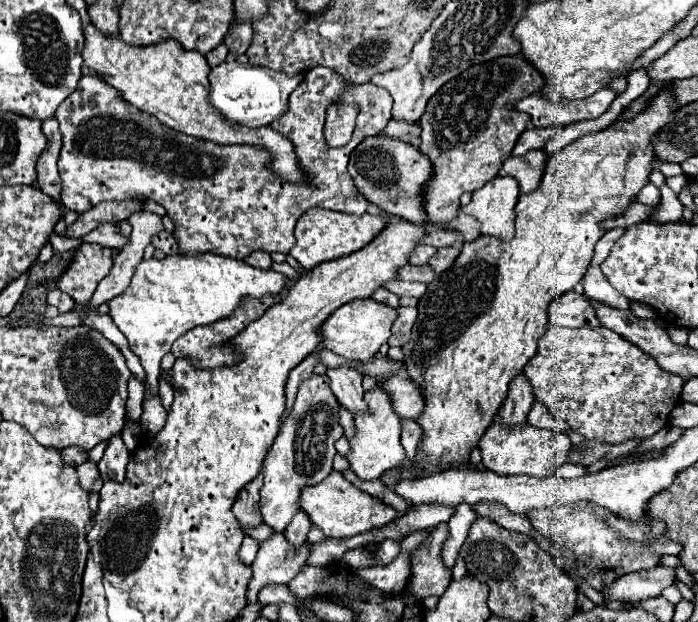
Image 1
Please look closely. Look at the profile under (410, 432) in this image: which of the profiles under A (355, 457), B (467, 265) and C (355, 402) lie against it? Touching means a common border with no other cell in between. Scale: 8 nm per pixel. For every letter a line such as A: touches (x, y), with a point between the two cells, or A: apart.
A: touches (400, 441)
B: touches (419, 441)
C: apart

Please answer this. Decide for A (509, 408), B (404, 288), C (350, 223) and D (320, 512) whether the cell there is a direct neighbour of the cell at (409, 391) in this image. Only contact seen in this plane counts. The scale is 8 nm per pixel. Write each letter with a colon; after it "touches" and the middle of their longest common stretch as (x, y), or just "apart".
A: apart
B: apart
C: apart
D: apart

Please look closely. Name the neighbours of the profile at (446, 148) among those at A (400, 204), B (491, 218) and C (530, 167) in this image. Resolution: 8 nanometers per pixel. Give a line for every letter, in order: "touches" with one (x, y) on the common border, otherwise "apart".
A: touches (427, 183)
B: touches (485, 183)
C: touches (503, 163)

